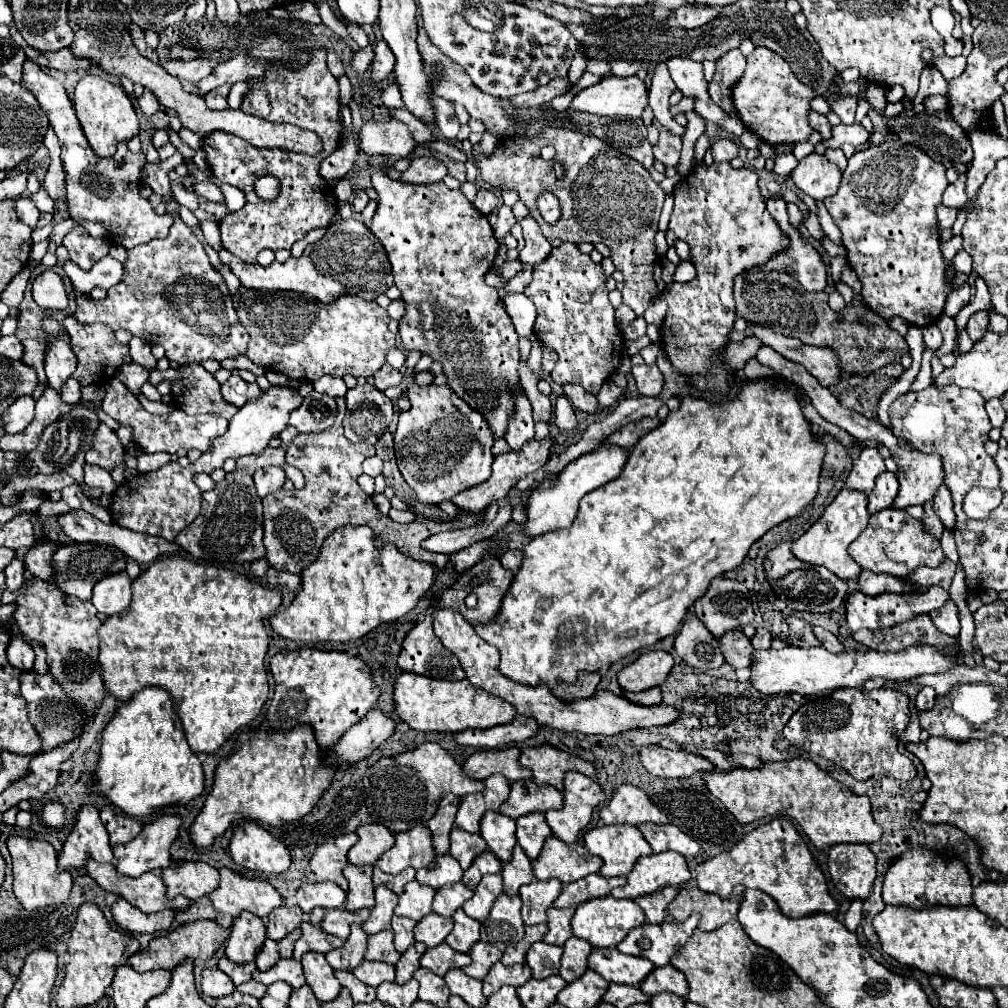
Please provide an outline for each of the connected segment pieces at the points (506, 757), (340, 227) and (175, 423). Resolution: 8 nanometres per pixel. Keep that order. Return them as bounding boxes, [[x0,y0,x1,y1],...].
[[463,746,531,782],[219,218,393,304],[101,378,227,454]]

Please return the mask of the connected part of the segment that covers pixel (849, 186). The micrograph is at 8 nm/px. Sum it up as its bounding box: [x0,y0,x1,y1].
[825,140,949,326]

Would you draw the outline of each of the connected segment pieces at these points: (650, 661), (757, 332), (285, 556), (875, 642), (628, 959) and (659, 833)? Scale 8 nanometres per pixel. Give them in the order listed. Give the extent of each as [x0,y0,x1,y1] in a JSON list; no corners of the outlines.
[[619,650,673,692],[749,324,841,388],[263,426,447,574],[853,614,959,656],[589,948,655,986],[637,822,701,860]]

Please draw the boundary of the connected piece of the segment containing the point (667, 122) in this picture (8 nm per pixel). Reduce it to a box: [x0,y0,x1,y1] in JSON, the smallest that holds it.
[649,64,685,138]

